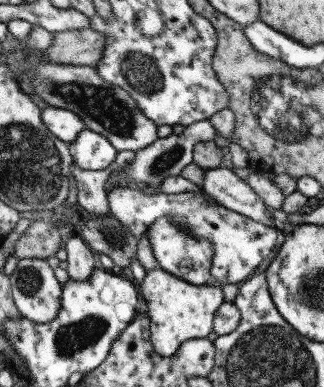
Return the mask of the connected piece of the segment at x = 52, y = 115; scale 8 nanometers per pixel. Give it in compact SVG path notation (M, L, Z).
M48 106L42 108L41 121L50 134L67 144L72 144L85 127L84 123L79 117L76 117L75 113L60 107Z

